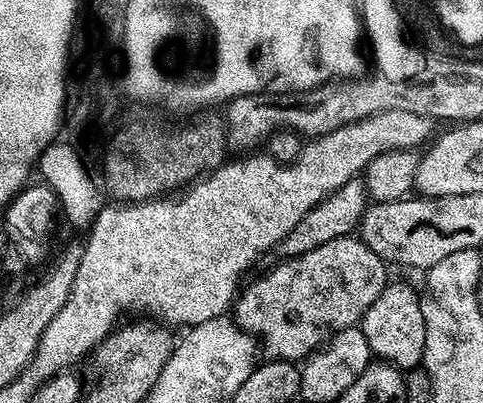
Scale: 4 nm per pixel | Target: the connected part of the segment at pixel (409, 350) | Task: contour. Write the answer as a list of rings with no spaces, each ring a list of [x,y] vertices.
[[[390,281],[361,318],[359,328],[367,336],[367,344],[380,361],[397,367],[402,372],[416,370],[425,361],[427,328],[423,320],[421,294],[405,282]]]

